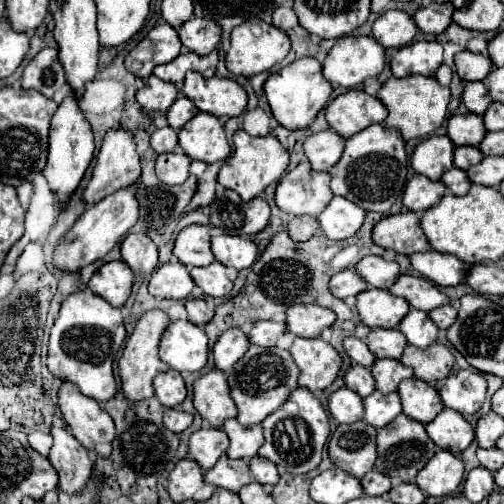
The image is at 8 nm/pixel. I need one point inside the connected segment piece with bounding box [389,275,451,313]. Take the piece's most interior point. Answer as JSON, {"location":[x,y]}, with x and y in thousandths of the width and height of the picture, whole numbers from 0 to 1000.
{"location":[835,581]}

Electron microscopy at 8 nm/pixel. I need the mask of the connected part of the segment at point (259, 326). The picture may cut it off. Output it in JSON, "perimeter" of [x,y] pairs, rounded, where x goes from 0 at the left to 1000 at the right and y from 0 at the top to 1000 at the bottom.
{"perimeter":[[[510,637],[502,657],[494,661],[494,677],[514,688],[542,688],[558,665],[569,661],[565,641],[546,637]]]}

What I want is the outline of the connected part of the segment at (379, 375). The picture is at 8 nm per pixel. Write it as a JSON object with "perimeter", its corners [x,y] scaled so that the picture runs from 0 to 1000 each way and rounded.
{"perimeter":[[[748,712],[736,728],[736,740],[748,756],[748,772],[768,780],[788,776],[792,760],[819,748],[819,732],[812,732],[808,724],[796,724],[796,716],[788,712]]]}

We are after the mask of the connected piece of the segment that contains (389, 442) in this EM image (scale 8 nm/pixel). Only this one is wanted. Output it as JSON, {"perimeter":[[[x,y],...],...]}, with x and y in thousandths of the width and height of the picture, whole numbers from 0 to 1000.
{"perimeter":[[[796,823],[788,831],[780,831],[772,843],[764,843],[760,851],[752,851],[748,859],[748,919],[744,931],[772,942],[776,950],[800,954],[800,958],[819,958],[827,938],[847,923],[847,915],[863,903],[867,887],[859,883],[855,867],[843,859],[843,847],[835,839],[827,839],[823,831]]]}

